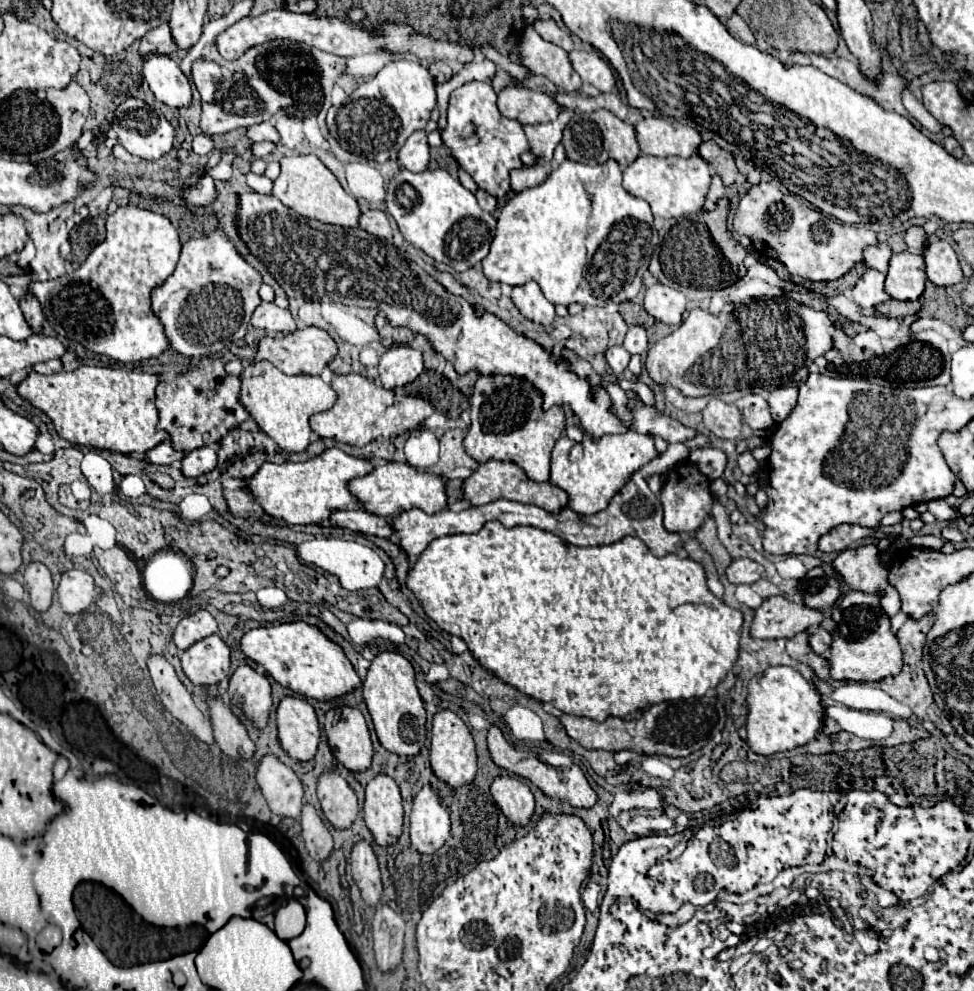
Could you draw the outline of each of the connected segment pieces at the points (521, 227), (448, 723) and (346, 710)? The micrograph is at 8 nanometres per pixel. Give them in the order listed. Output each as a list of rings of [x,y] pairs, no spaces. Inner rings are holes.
[[[565,159],[541,185],[523,189],[505,203],[497,217],[497,233],[491,251],[481,263],[483,273],[491,281],[507,285],[523,285],[531,279],[537,281],[545,299],[553,305],[559,303],[567,307],[569,303],[583,303],[603,307],[611,297],[623,291],[627,281],[631,281],[631,287],[635,283],[635,295],[639,293],[643,273],[649,267],[657,243],[659,237],[653,227],[651,207],[647,201],[623,189],[621,169],[615,159],[607,159],[595,167]]]
[[[443,709],[433,717],[433,729],[431,729],[431,769],[435,775],[443,781],[447,781],[451,787],[461,787],[463,783],[471,783],[477,773],[477,753],[475,753],[475,741],[465,725],[465,721],[453,713],[451,709]]]
[[[341,707],[339,719],[325,723],[325,735],[333,755],[349,771],[365,771],[371,765],[373,745],[367,721],[357,707]]]

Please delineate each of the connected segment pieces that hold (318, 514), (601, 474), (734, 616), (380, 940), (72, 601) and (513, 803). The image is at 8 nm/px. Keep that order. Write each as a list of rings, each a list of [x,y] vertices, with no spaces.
[[[337,447],[323,451],[319,457],[305,463],[263,463],[259,471],[249,479],[247,489],[255,493],[261,507],[275,519],[283,519],[291,525],[297,523],[323,523],[335,511],[341,509],[363,509],[363,503],[349,491],[349,481],[365,477],[373,471],[373,465],[367,459],[357,459],[343,453]]]
[[[627,431],[621,435],[603,435],[599,441],[585,435],[581,443],[561,437],[551,455],[551,483],[569,493],[569,507],[581,515],[603,511],[609,501],[627,485],[631,475],[657,457],[653,437]]]
[[[489,521],[479,533],[475,535],[447,535],[439,537],[421,553],[419,561],[413,565],[407,587],[417,595],[425,613],[447,633],[459,635],[473,657],[505,683],[517,687],[521,693],[543,701],[553,703],[559,711],[577,717],[589,717],[593,721],[605,721],[607,717],[615,715],[621,719],[637,719],[647,707],[673,701],[673,699],[687,699],[687,697],[703,697],[709,689],[715,689],[729,669],[739,659],[739,641],[743,629],[743,615],[741,611],[725,605],[719,597],[715,597],[707,587],[707,575],[701,563],[693,559],[679,559],[677,555],[655,557],[649,547],[639,537],[623,537],[619,543],[601,545],[601,547],[577,547],[565,543],[557,535],[537,529],[537,527],[511,527],[505,529],[499,521]]]
[[[381,905],[373,917],[373,949],[381,971],[395,969],[403,957],[405,921],[399,911]]]
[[[69,569],[61,575],[61,583],[57,587],[59,603],[65,613],[81,613],[93,601],[93,577],[83,569]]]
[[[499,775],[491,783],[491,795],[501,811],[511,819],[515,825],[527,825],[529,817],[533,815],[535,799],[531,789],[511,775]]]

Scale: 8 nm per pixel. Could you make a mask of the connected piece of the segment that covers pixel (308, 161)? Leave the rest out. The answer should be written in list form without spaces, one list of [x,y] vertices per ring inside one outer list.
[[[317,155],[283,157],[281,159],[281,175],[275,179],[273,195],[283,205],[287,205],[289,209],[293,209],[295,213],[299,213],[307,219],[315,219],[315,221],[339,225],[339,227],[359,229],[361,209],[359,209],[357,199],[339,185],[335,175],[317,159]]]

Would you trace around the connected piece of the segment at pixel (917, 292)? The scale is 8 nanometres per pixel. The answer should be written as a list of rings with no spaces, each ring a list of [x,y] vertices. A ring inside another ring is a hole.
[[[903,251],[891,257],[885,291],[891,299],[913,301],[919,299],[925,287],[925,259],[919,253]]]

